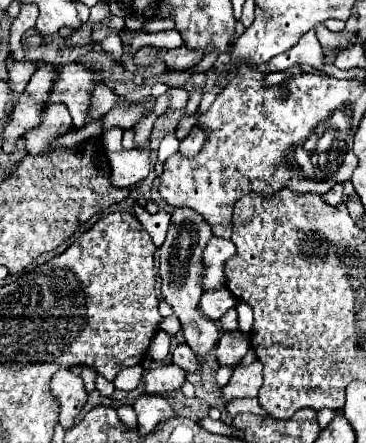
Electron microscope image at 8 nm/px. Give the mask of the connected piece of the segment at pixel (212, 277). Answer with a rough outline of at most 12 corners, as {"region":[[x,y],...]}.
{"region":[[211,237],[203,251],[203,291],[225,287],[233,241]]}

